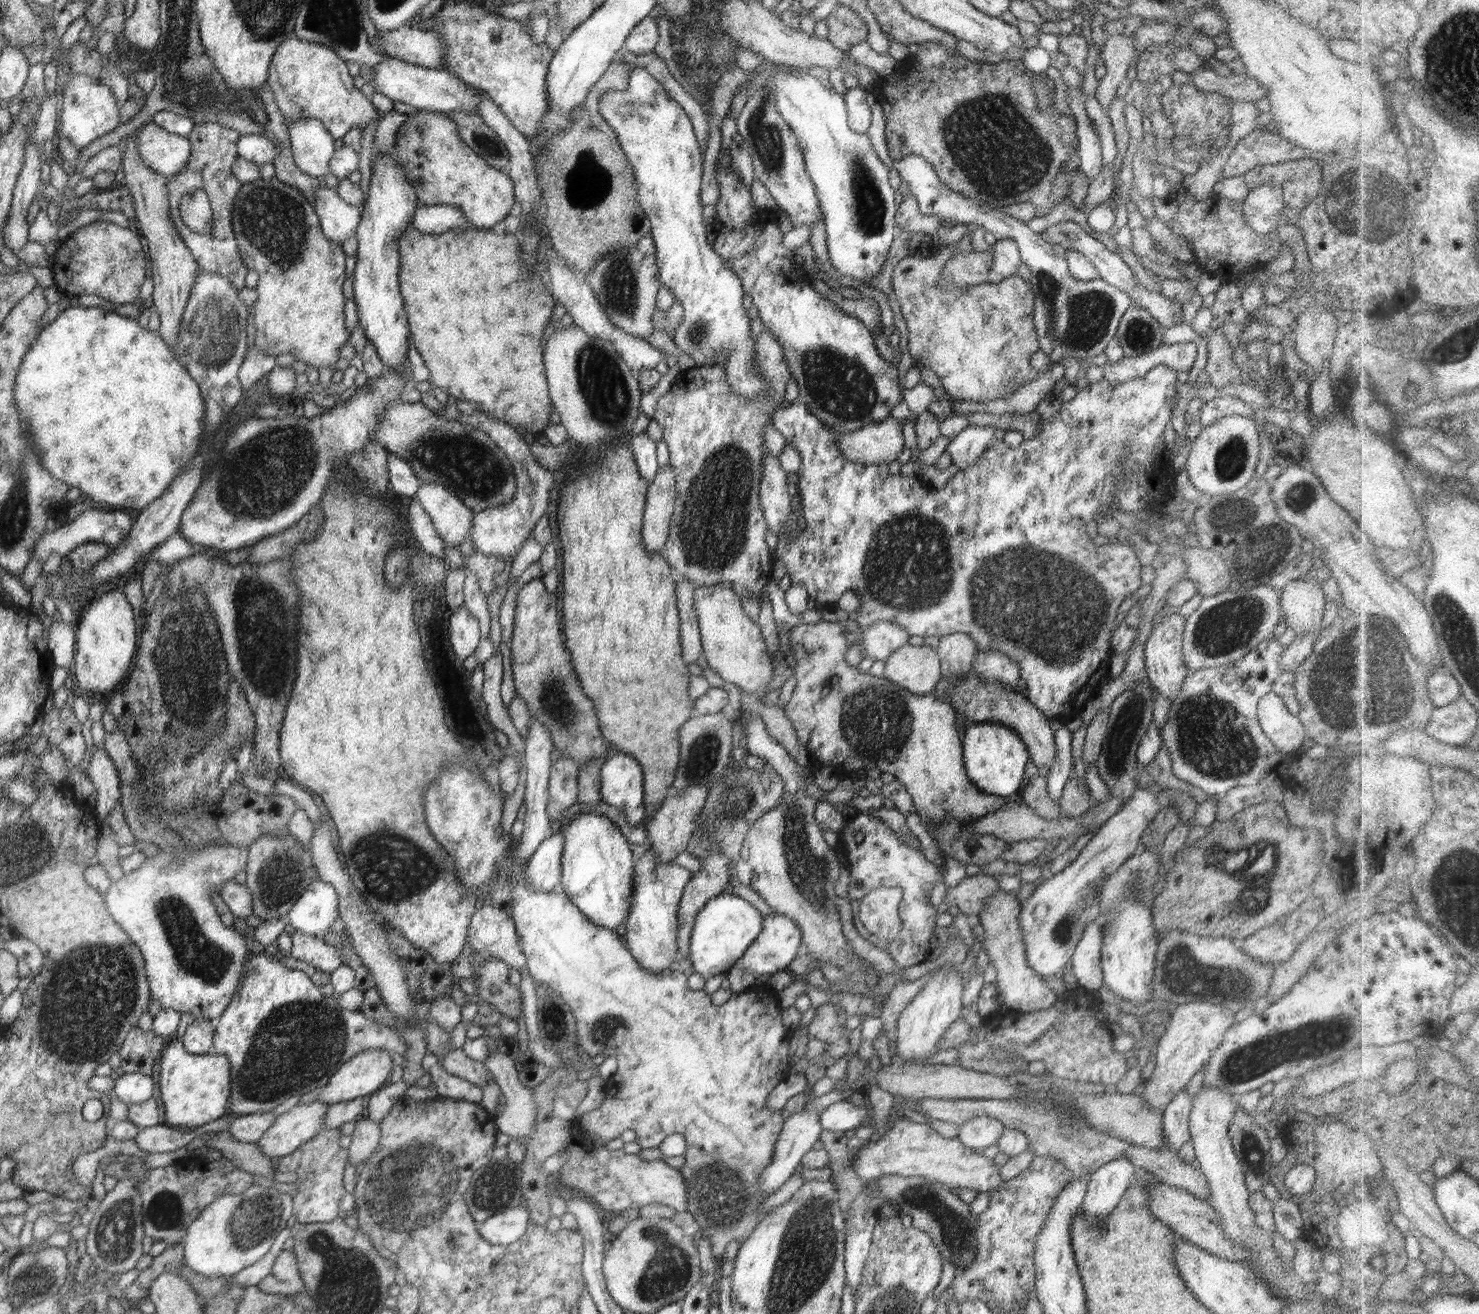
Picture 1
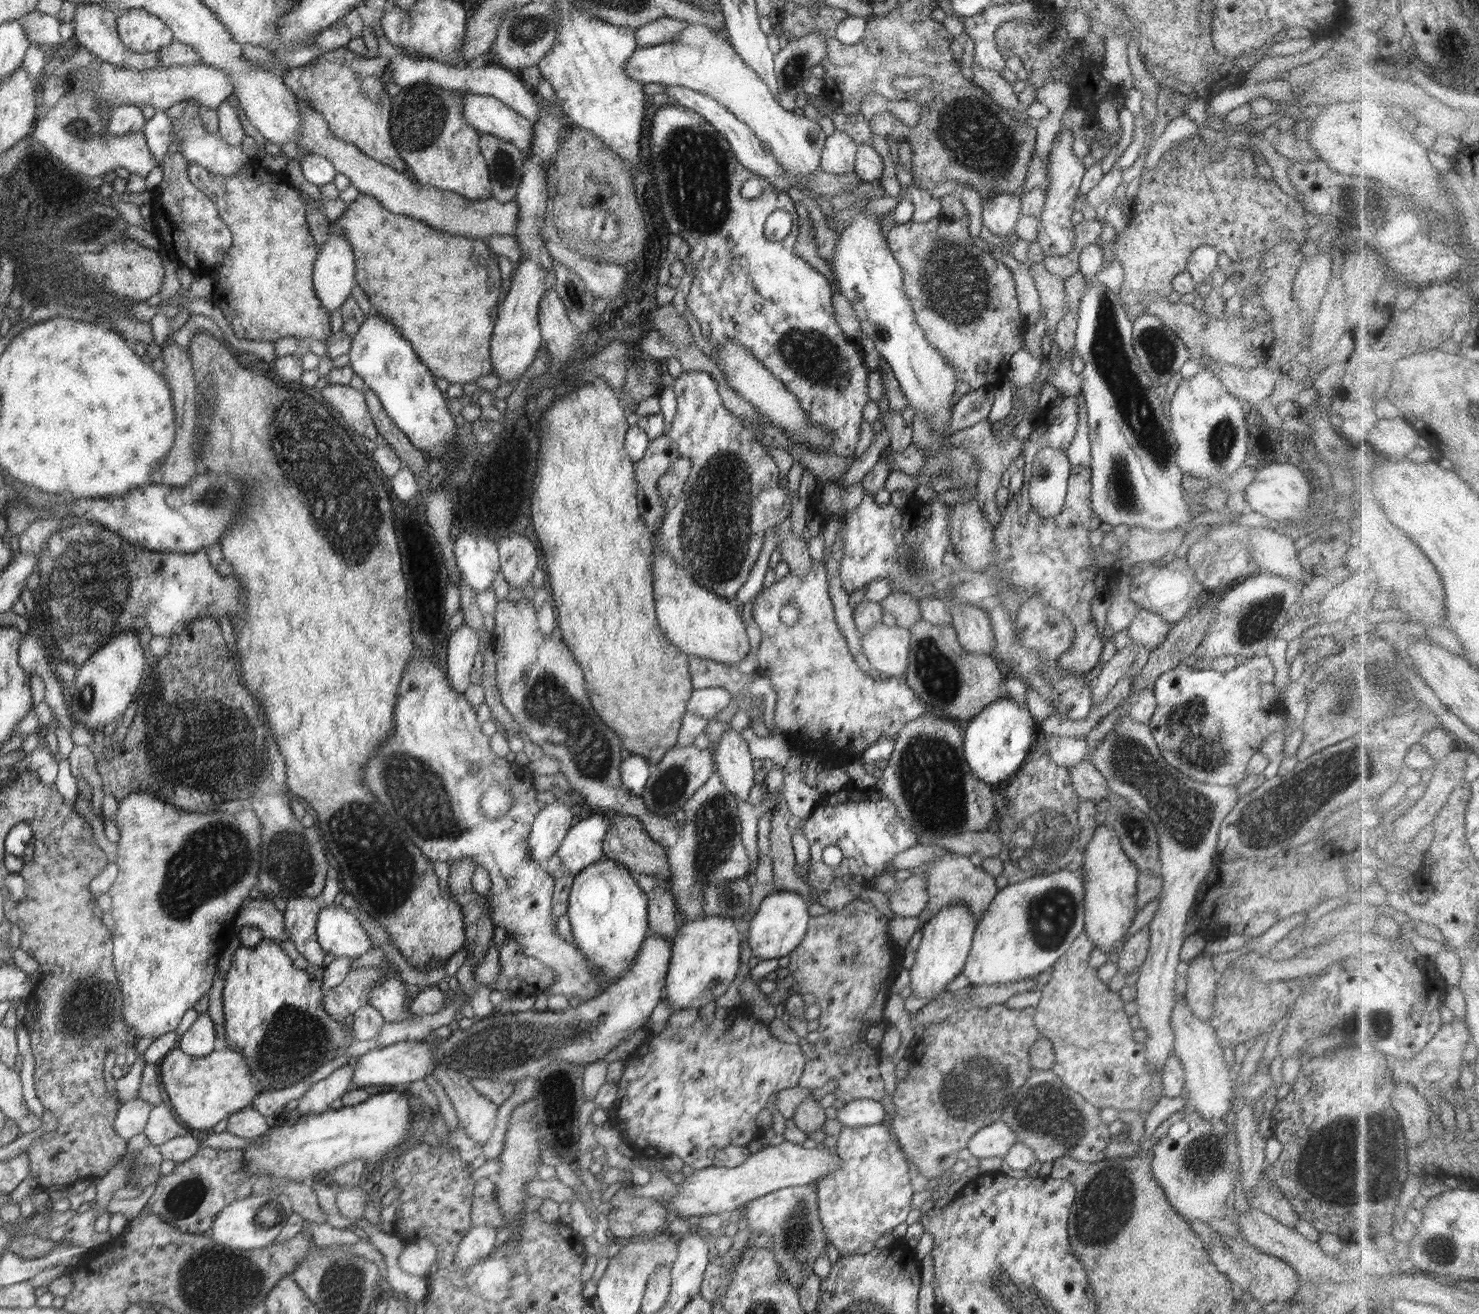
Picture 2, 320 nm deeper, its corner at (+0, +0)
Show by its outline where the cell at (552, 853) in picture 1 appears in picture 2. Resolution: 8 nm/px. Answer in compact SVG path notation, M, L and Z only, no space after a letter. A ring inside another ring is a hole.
M594 814L571 826L556 855L564 872L578 873L604 858L602 843L609 827L608 814Z

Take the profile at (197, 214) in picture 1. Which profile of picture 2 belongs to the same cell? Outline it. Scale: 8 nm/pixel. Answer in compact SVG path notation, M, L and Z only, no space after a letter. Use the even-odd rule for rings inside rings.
M196 164L189 165L190 182L207 195L218 209L219 216L231 230L232 244L216 270L216 294L220 298L220 310L230 322L240 340L273 341L293 336L296 339L316 339L323 343L331 338L330 318L314 289L313 267L318 250L313 233L308 232L306 206L300 191L290 186L288 178L273 174L260 164L248 164L242 172L232 176L210 173Z

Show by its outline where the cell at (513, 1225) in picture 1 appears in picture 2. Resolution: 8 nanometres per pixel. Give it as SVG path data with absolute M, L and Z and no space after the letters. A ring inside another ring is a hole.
M482 1225L471 1228L469 1233L461 1240L459 1251L456 1252L457 1272L465 1272L473 1264L490 1256L494 1250L496 1235L500 1228Z

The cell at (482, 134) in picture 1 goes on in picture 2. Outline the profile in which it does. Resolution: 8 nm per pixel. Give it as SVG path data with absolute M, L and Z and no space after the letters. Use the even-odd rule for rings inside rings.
M481 134L480 146L490 172L492 199L500 203L516 201L524 174L524 154L516 145L490 134Z

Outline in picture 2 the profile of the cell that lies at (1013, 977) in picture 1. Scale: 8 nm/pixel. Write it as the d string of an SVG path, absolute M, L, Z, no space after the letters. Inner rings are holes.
M946 853L937 860L928 861L924 864L926 893L928 893L925 909L918 914L919 920L927 921L932 918L943 906L950 904L962 904L969 908L975 918L981 919L983 912L1000 892L996 886L995 878L986 873L982 867L974 865L969 856L958 853Z

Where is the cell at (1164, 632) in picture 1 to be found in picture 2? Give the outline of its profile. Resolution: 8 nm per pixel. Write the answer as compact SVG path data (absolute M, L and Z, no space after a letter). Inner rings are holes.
M1142 609L1138 610L1136 618L1127 630L1133 644L1146 646L1148 650L1152 650L1166 640L1172 626L1174 625L1162 621L1159 615Z

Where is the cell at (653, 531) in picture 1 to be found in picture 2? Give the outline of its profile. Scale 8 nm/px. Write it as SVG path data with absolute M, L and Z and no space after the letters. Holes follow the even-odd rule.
M664 434L651 440L644 456L634 463L638 512L642 520L653 530L664 518L665 504L657 491L658 479L680 456L675 442Z

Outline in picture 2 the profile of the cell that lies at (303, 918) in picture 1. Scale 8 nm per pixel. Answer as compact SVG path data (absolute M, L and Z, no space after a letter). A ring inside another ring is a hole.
M323 905L317 918L317 940L335 958L348 957L351 961L373 949L356 912L348 912L342 905Z

